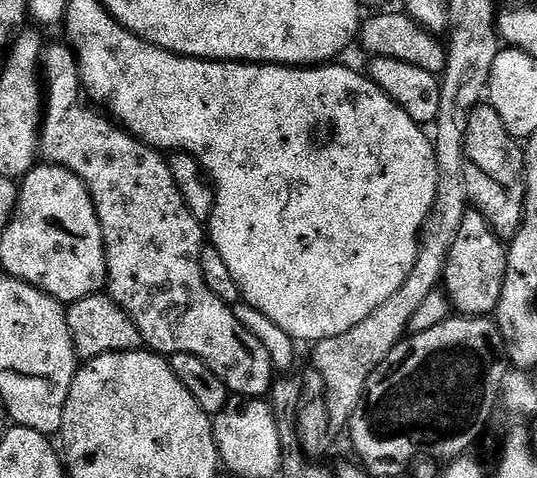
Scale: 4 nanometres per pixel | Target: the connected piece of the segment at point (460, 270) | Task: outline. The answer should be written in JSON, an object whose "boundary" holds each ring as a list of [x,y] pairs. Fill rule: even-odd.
{"boundary":[[[468,208],[448,252],[442,275],[447,299],[464,316],[488,316],[500,305],[507,260],[501,239],[485,221],[479,209]]]}

